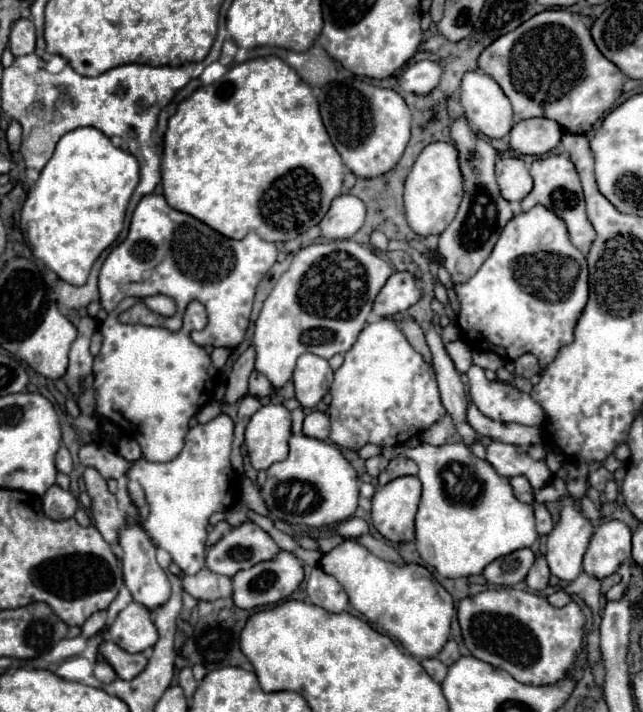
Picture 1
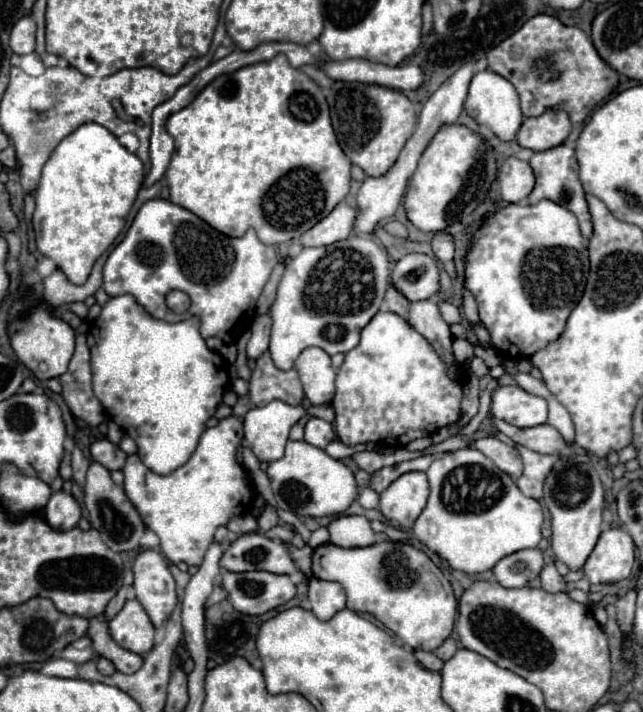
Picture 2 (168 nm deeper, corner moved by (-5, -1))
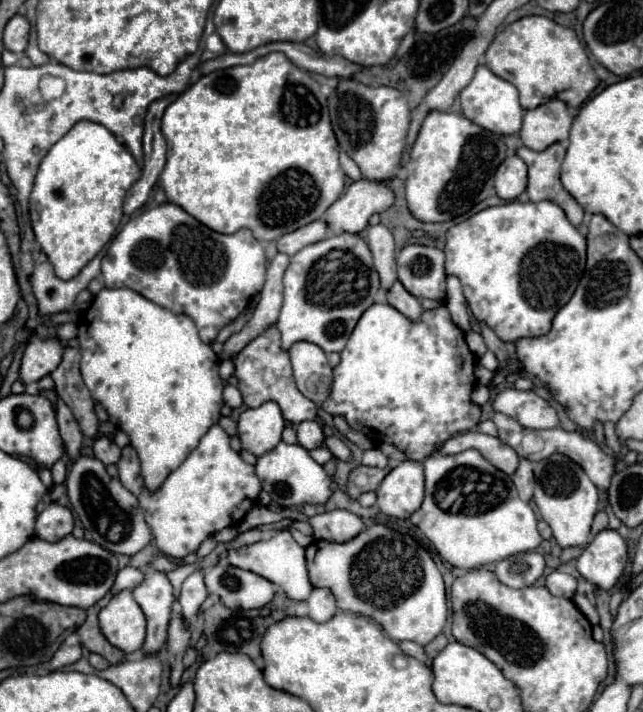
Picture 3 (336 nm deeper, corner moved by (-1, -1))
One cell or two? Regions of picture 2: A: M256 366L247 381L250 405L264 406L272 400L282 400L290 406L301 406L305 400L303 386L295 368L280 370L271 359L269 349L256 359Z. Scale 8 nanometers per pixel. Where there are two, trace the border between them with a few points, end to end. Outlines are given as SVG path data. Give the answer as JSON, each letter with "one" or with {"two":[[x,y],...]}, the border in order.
{"A":"one"}

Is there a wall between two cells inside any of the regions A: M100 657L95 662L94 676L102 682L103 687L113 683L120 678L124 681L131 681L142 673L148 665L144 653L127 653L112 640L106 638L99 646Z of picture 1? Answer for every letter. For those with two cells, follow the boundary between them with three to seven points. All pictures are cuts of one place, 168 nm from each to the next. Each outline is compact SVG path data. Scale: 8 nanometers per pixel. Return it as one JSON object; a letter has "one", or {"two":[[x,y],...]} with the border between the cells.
{"A":{"two":[[100,657],[107,661],[117,678]]}}

